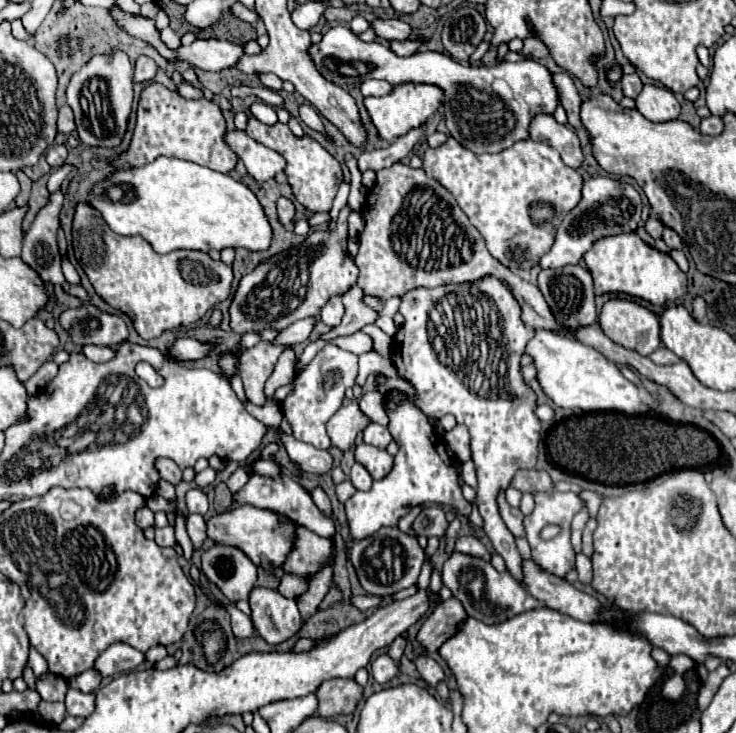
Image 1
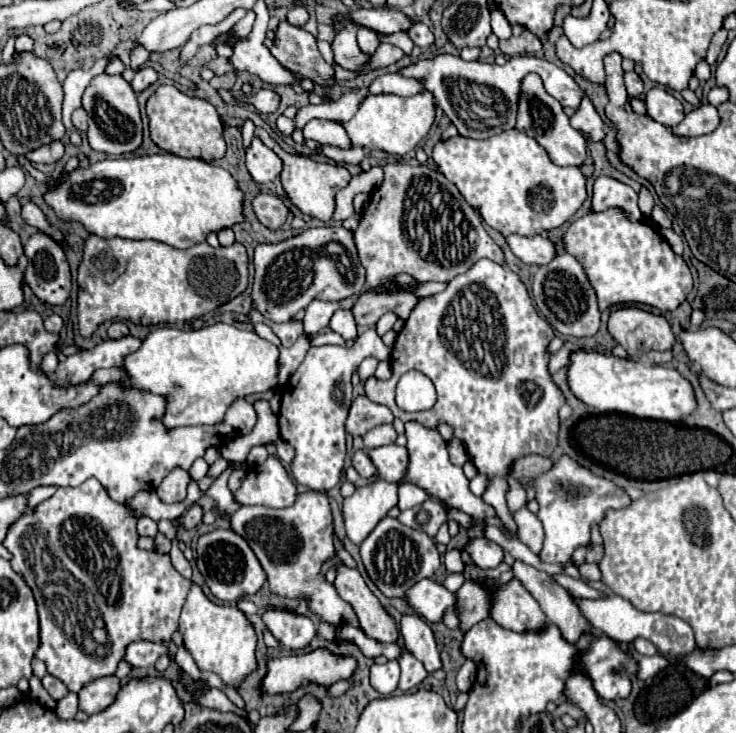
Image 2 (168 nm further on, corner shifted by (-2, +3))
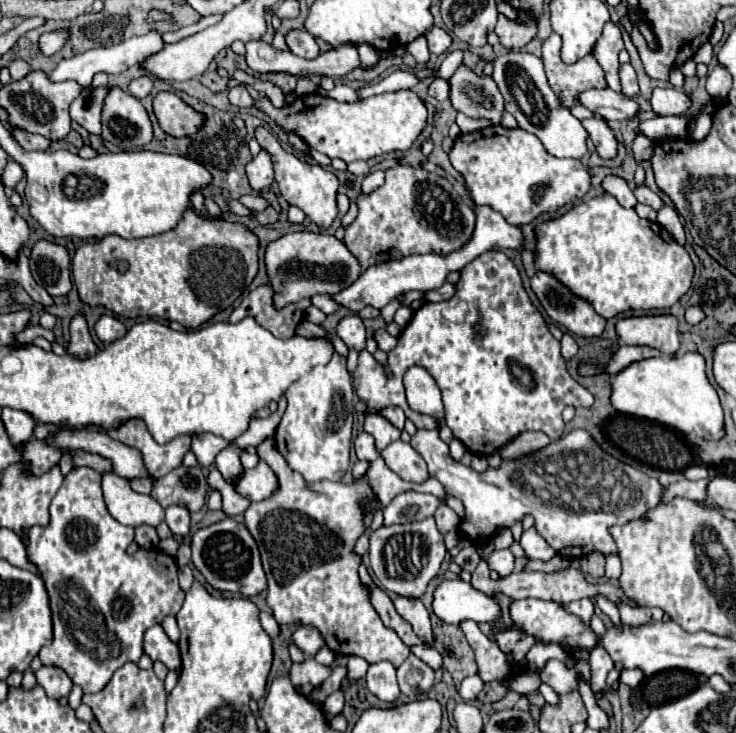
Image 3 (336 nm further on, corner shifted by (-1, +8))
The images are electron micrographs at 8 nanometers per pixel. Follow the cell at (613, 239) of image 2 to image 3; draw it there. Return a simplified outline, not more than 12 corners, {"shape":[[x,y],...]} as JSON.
{"shape":[[607,193],[541,223],[535,263],[605,319],[689,291],[687,251]]}

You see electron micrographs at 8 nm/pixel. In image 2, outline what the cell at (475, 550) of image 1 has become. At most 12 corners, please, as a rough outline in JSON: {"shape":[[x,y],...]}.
{"shape":[[488,538],[470,540],[468,552],[480,568],[496,568],[504,550]]}

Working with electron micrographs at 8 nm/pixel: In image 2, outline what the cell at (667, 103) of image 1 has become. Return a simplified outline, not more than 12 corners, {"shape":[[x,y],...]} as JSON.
{"shape":[[664,88],[646,94],[648,116],[664,126],[684,118],[680,100]]}

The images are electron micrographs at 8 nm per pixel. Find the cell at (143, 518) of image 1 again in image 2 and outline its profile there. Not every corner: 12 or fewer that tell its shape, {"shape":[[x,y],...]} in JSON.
{"shape":[[148,518],[138,520],[138,536],[154,538],[158,526]]}

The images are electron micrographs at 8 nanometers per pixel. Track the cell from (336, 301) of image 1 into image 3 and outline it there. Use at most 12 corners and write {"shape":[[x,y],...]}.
{"shape":[[357,315],[337,325],[351,349],[365,349],[365,325]]}

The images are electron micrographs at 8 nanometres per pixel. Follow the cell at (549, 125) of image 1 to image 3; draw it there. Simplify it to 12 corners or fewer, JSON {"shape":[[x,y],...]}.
{"shape":[[509,51],[493,79],[505,111],[551,155],[581,159],[587,131],[539,57]]}

